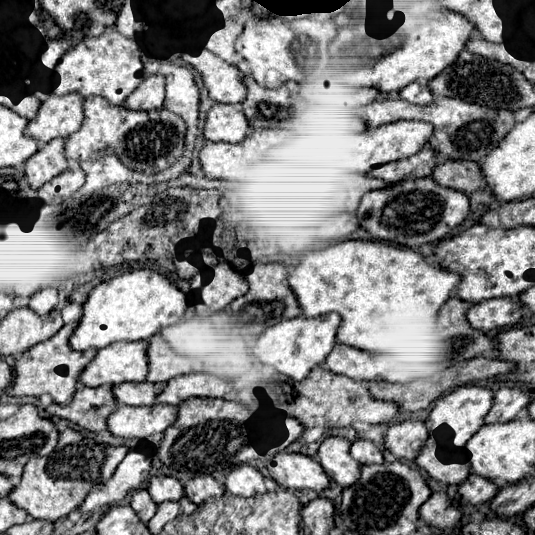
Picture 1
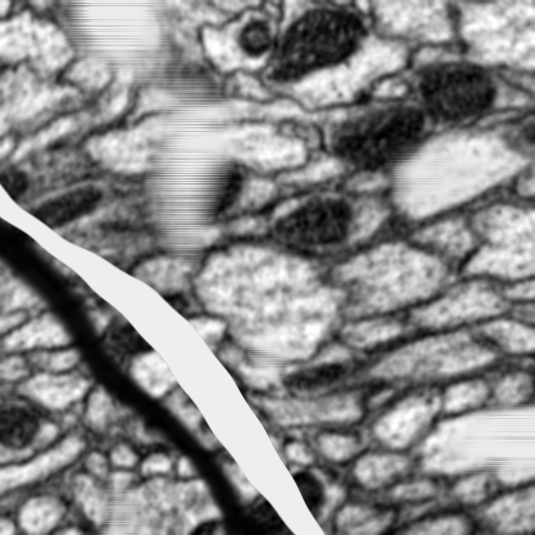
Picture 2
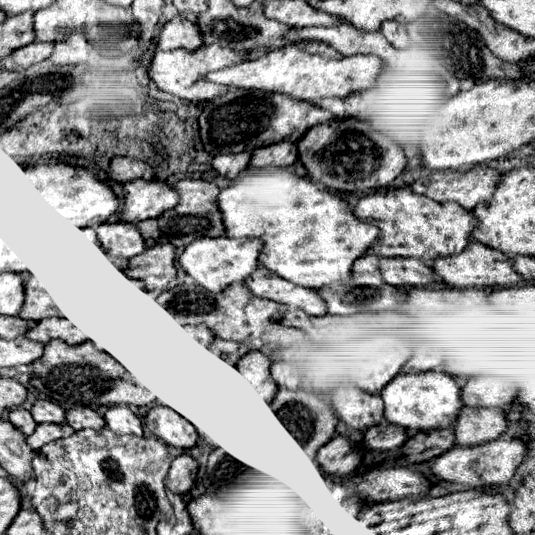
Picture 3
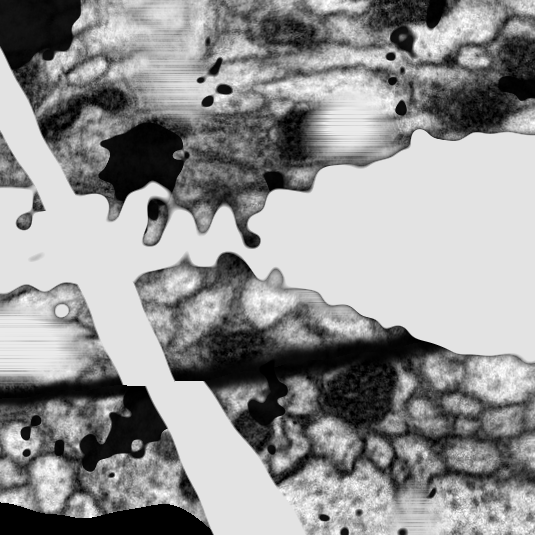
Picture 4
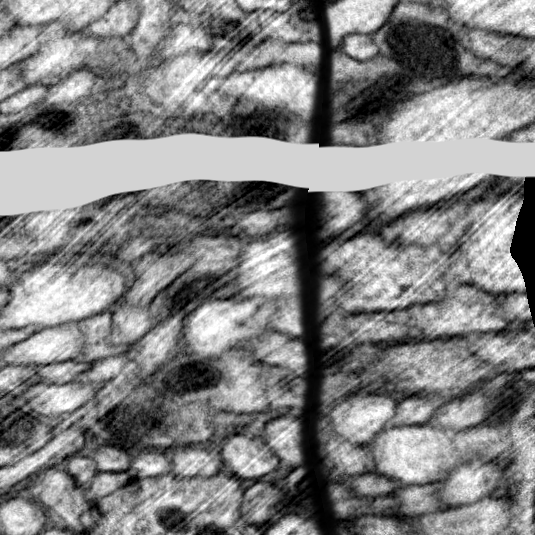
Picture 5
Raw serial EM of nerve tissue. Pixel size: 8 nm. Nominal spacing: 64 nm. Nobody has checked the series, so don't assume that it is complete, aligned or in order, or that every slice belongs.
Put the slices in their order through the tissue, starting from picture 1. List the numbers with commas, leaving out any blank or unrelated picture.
1, 3, 5, 4, 2

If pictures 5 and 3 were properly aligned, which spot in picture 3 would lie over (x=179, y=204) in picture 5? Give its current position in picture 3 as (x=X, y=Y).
(x=154, y=140)

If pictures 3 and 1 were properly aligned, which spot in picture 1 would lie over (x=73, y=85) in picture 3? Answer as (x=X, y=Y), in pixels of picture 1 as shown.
(x=112, y=203)

